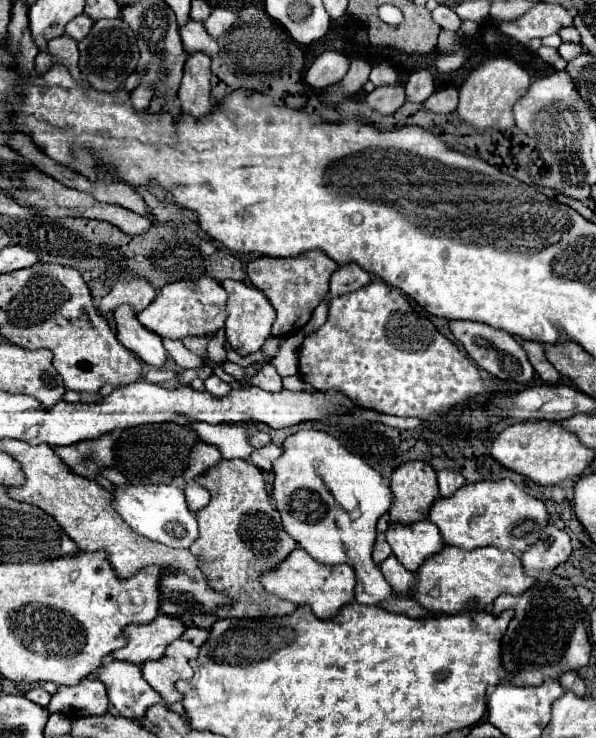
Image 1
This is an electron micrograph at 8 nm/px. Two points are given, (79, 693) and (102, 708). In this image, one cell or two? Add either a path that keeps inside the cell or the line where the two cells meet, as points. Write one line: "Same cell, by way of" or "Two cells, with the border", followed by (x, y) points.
Same cell, by way of (90, 701)

